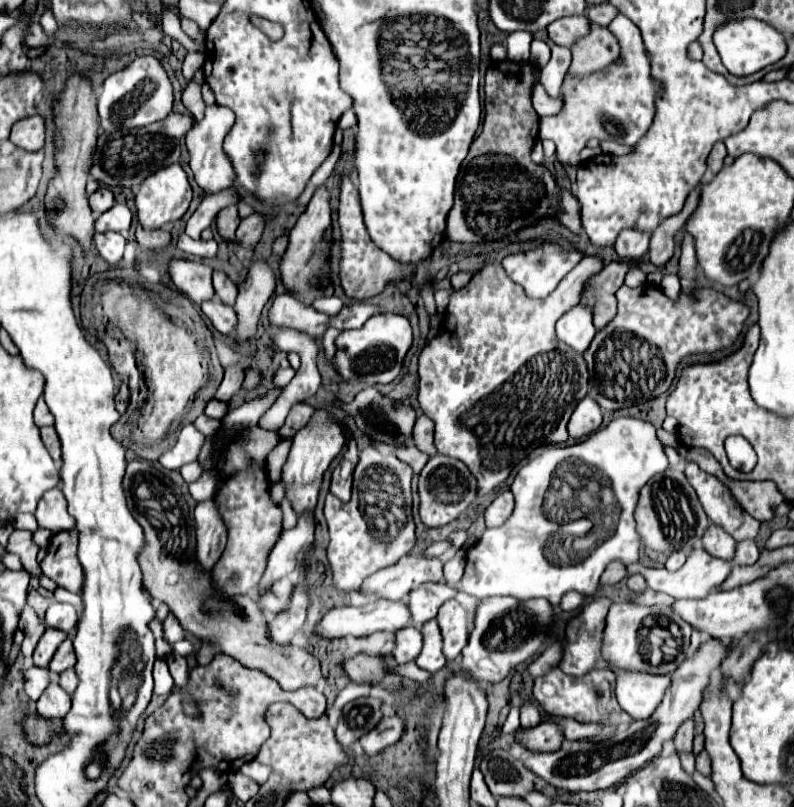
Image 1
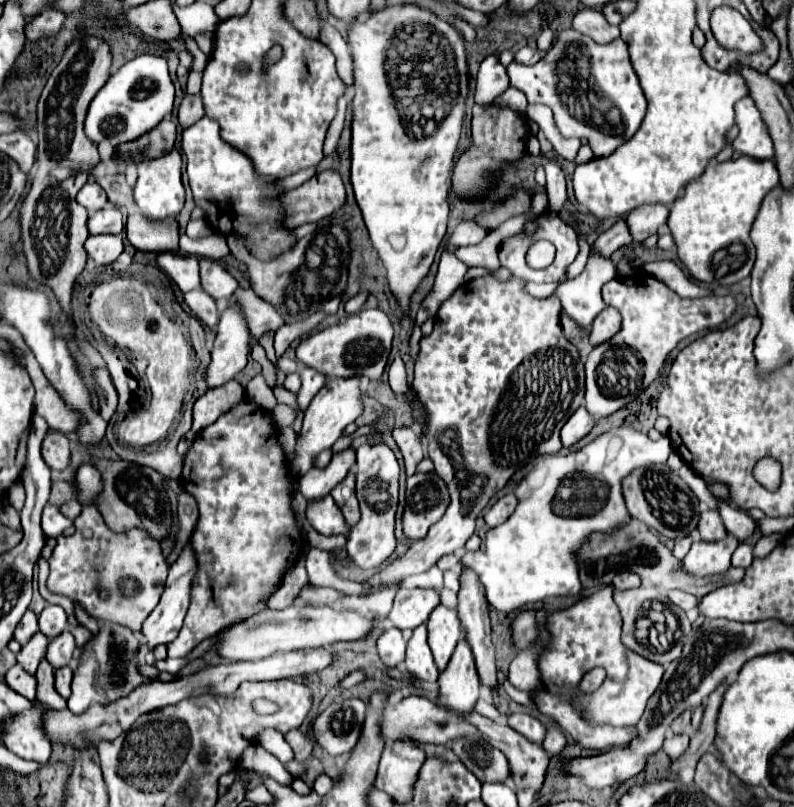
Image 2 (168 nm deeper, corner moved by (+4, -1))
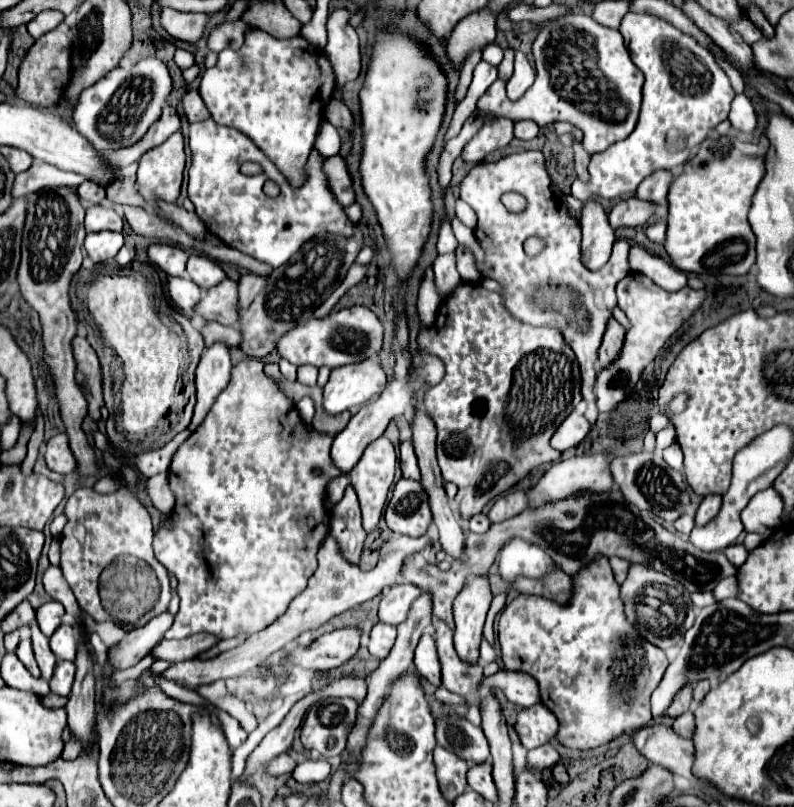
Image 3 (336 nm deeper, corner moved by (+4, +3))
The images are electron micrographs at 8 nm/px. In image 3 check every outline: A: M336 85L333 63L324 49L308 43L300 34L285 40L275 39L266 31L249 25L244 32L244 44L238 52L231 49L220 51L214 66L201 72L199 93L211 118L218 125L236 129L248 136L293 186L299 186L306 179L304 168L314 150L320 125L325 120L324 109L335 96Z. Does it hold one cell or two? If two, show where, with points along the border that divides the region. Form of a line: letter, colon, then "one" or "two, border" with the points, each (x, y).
A: one

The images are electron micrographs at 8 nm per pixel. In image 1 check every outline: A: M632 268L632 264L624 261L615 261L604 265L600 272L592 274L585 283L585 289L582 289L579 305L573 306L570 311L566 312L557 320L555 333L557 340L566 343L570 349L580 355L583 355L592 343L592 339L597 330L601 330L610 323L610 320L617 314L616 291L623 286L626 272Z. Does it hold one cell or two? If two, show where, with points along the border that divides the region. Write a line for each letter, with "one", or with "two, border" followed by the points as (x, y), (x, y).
A: two, border (579, 305), (585, 306), (591, 312), (593, 325), (597, 329)

